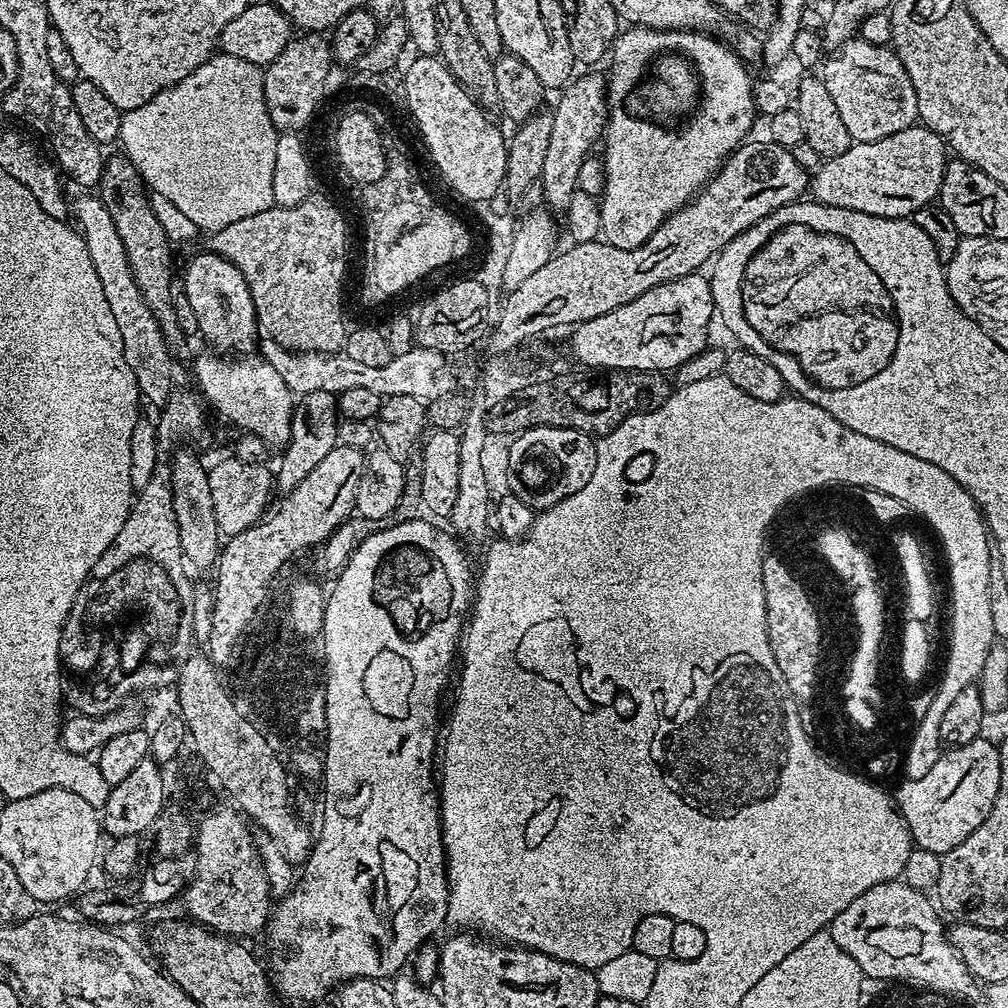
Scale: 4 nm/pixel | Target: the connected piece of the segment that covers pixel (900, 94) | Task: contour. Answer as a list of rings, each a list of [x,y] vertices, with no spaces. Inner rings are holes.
[[[853,38],[833,56],[836,57],[823,65],[822,78],[853,141],[878,142],[917,123],[918,98],[914,94],[914,82],[891,47]]]

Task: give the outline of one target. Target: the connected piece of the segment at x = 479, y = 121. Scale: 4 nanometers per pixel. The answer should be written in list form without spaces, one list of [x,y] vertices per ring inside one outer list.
[[[419,55],[404,72],[406,108],[416,119],[416,128],[444,180],[460,196],[487,202],[502,186],[507,170],[509,141],[488,121],[489,113],[476,103],[435,55]]]

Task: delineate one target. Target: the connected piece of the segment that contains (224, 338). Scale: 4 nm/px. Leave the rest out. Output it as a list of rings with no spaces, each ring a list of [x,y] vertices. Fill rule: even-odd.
[[[201,250],[188,264],[184,272],[184,296],[188,299],[188,308],[196,319],[196,328],[204,335],[204,340],[209,349],[220,354],[232,354],[228,352],[240,352],[236,354],[248,354],[257,347],[256,332],[258,336],[258,325],[256,323],[256,307],[254,298],[250,298],[250,286],[246,286],[246,278],[226,258],[216,255],[214,252]]]

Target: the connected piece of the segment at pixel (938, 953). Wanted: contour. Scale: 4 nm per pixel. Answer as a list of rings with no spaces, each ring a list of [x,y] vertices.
[[[887,880],[885,884],[866,890],[866,894],[858,894],[858,898],[854,898],[854,902],[850,902],[850,906],[846,906],[846,910],[842,910],[842,914],[838,914],[832,920],[830,931],[834,942],[838,942],[838,946],[846,950],[846,954],[850,954],[850,958],[854,958],[854,962],[858,962],[858,966],[865,970],[871,969],[873,948],[884,959],[883,971],[892,981],[899,982],[904,978],[923,980],[923,987],[928,987],[937,993],[942,993],[945,989],[971,991],[976,983],[969,983],[972,976],[970,970],[948,941],[946,924],[944,928],[937,905],[933,901],[932,905],[928,899],[925,893],[914,890],[900,880]]]

